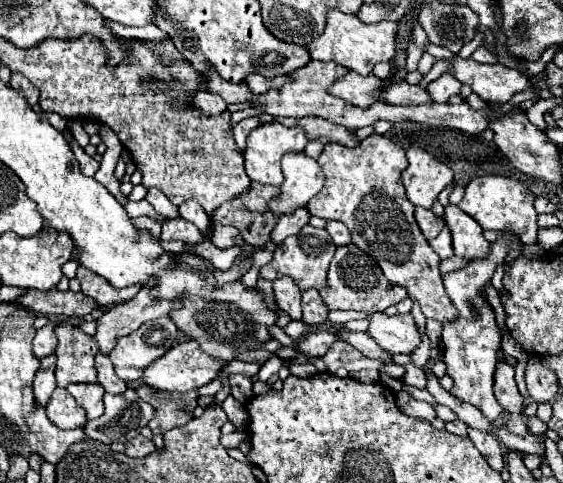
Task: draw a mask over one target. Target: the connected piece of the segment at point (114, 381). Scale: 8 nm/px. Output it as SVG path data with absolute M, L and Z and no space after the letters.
M99 352L99 354L95 356L95 368L97 368L97 380L99 380L99 384L101 384L107 392L111 392L111 394L123 394L123 392L127 390L127 384L117 378L111 360L109 360L105 354Z

